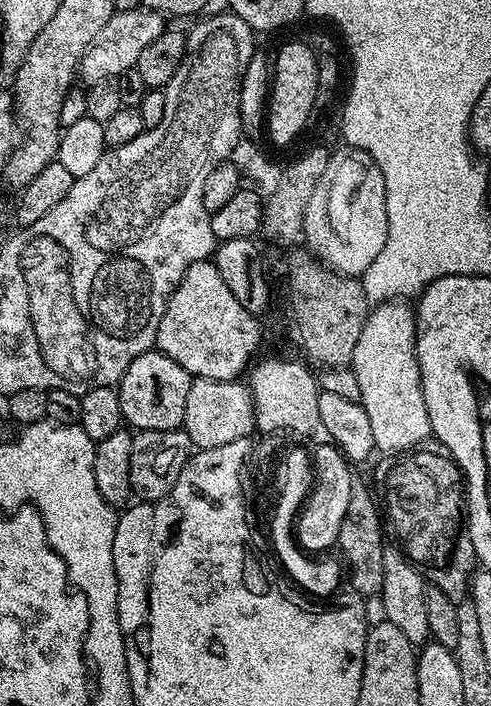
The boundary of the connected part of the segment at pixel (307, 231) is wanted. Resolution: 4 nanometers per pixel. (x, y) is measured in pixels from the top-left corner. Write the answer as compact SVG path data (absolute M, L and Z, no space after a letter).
M340 146L329 155L326 170L310 196L310 206L306 206L302 240L308 243L305 244L307 251L331 272L359 278L364 275L366 266L382 254L387 233L382 170L366 150Z

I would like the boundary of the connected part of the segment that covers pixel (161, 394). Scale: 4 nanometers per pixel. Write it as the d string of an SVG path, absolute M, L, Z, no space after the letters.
M151 350L139 354L138 358L130 362L118 383L125 421L141 432L179 429L184 423L186 398L190 395L193 379L186 370L182 370L182 366L178 366L178 362L174 362L174 358L166 358L162 351Z

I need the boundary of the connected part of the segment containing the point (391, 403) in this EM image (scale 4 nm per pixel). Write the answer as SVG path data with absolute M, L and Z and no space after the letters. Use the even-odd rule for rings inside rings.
M400 298L386 300L369 311L350 367L358 378L359 404L369 415L374 444L380 452L412 450L432 436L416 357L416 313L411 303Z

